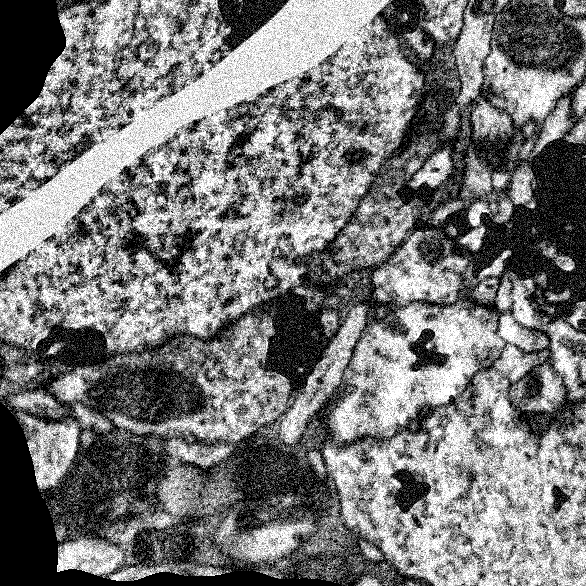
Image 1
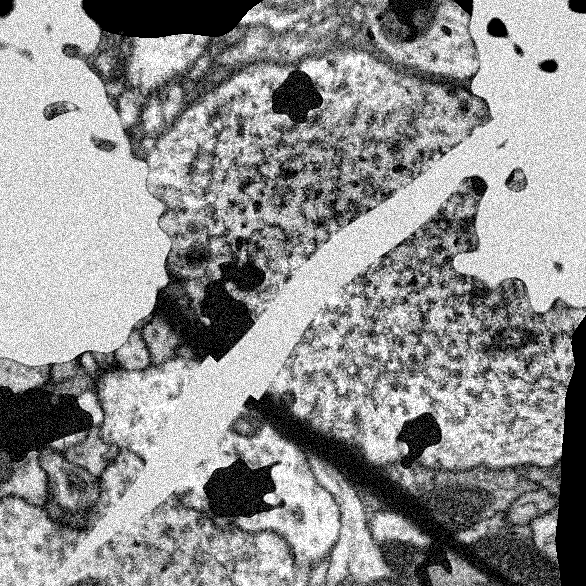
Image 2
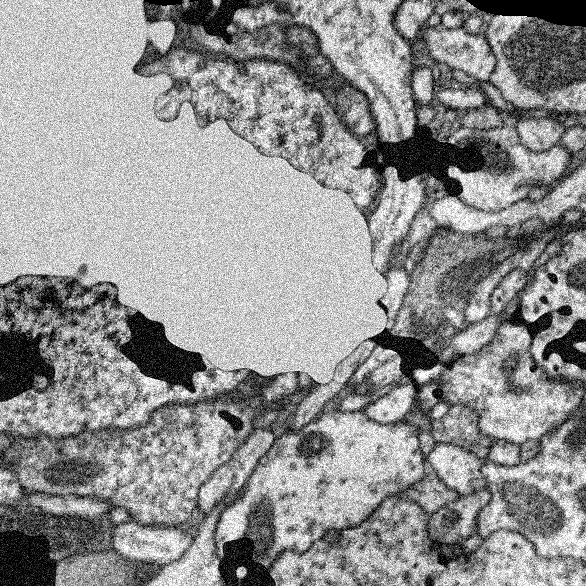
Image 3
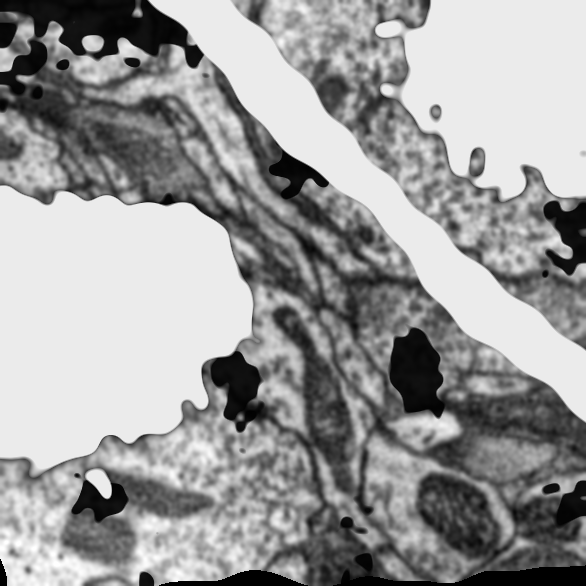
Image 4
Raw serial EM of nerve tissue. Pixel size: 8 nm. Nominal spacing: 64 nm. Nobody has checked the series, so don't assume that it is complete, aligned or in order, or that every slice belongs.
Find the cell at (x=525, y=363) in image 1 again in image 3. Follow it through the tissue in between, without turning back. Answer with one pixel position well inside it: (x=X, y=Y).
(x=431, y=494)

